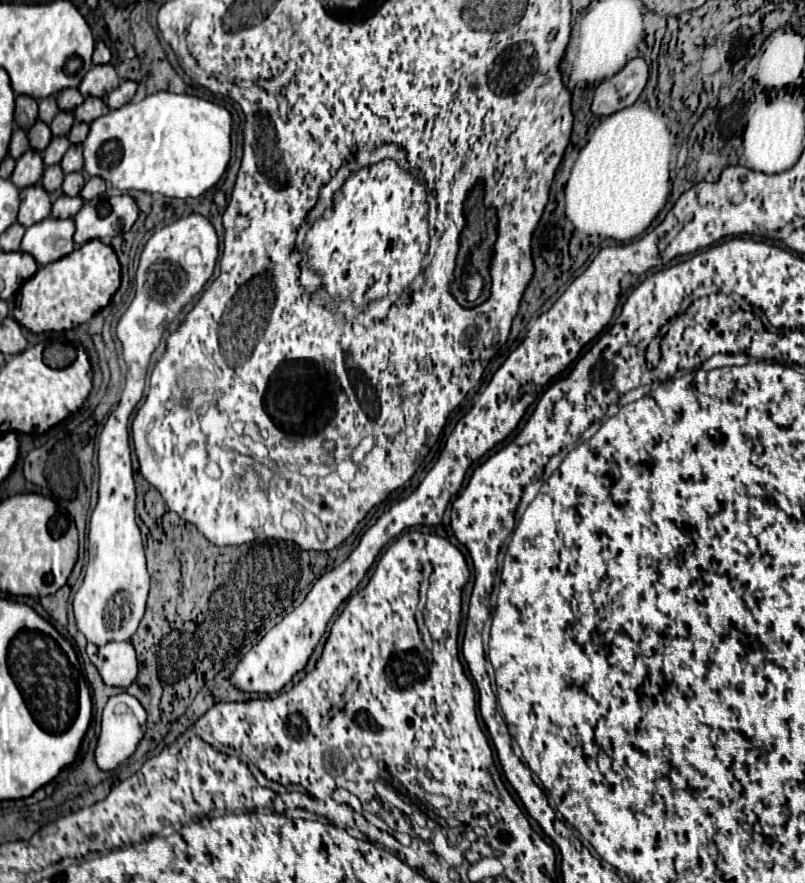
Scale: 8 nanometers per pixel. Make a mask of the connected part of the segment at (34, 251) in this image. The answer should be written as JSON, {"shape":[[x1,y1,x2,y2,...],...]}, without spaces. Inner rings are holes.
{"shape":[[47,216,45,220,27,228,21,242,21,250,31,254,39,266,45,266,67,256,73,250,73,232,75,232,73,218,59,220],[59,240,65,240,65,246,57,248]]}

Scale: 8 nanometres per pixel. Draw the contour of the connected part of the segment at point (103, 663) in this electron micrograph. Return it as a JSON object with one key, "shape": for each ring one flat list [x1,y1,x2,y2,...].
{"shape":[[89,642,87,656,107,686,127,688,137,678,137,658,131,642,107,642,105,646]]}

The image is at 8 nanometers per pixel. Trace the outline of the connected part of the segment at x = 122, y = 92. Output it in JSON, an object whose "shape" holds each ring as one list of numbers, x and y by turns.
{"shape":[[125,80,125,82,121,82,121,84,117,86,117,90,113,90,113,92,107,96,107,104,109,104,111,108,119,108,119,106,131,102,131,98,135,96,135,92,137,92,137,82]]}

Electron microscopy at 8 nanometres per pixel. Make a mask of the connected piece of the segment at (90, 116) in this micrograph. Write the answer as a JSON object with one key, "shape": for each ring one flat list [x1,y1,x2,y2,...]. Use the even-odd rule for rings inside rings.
{"shape":[[89,96,89,98,85,98,85,102,81,106,77,106,77,110,73,114,75,114,75,120,91,124,93,120,105,116,107,112,109,112,109,106,101,98]]}

